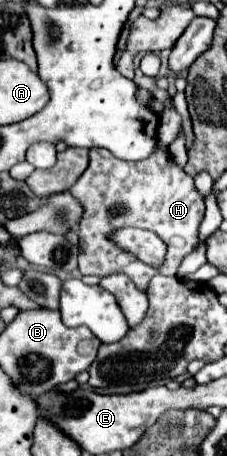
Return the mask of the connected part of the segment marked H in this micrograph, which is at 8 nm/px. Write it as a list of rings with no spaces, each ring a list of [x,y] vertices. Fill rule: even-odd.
[[[157,143],[155,153],[143,161],[123,161],[113,157],[107,149],[91,149],[89,167],[71,187],[71,193],[75,193],[85,207],[79,225],[79,271],[83,275],[107,277],[111,273],[123,273],[135,283],[137,289],[147,291],[155,273],[175,275],[181,259],[199,243],[197,229],[205,213],[205,197],[195,189],[193,177],[171,159],[169,149],[161,143]],[[121,227],[155,231],[167,245],[163,265],[149,267],[119,247],[107,247],[107,235]]]

